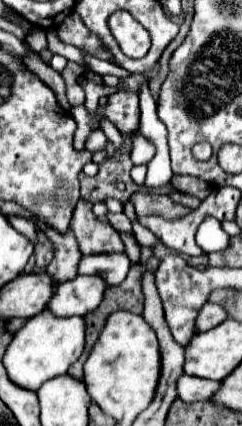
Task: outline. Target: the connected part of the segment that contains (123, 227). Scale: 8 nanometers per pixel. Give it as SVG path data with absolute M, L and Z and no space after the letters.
M122 212L122 214L108 214L108 222L118 230L118 232L130 232L132 234L132 226L130 226L130 220L128 216Z

